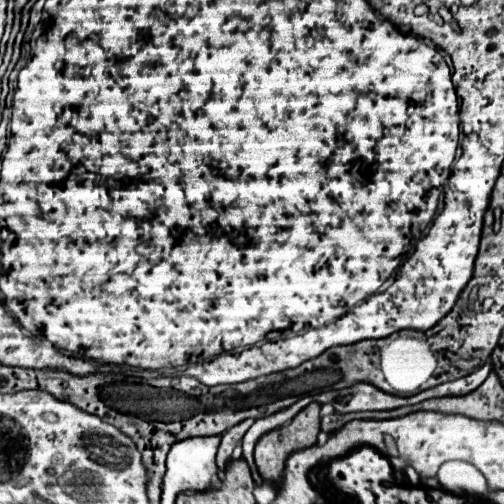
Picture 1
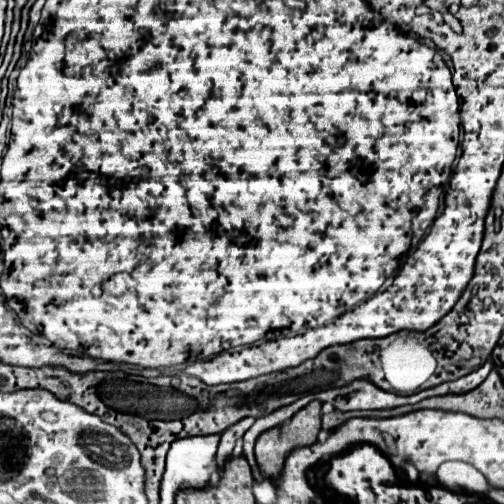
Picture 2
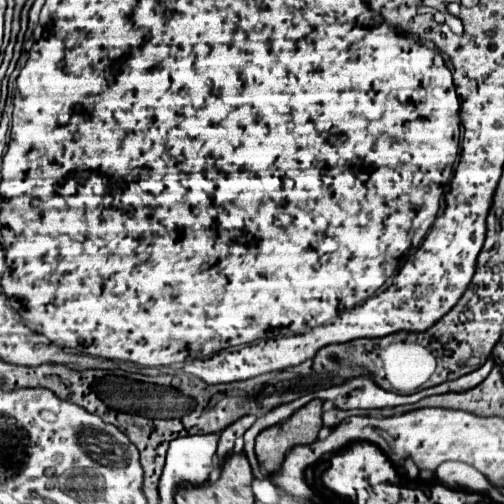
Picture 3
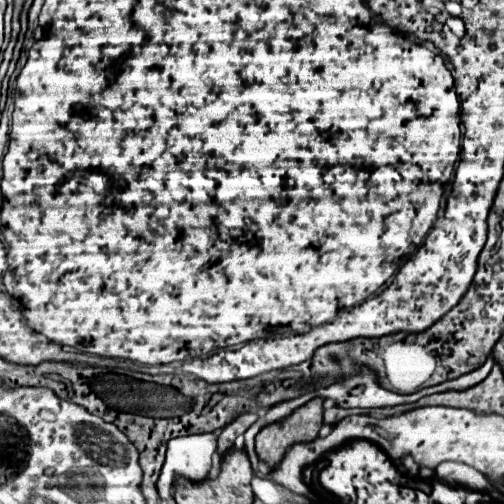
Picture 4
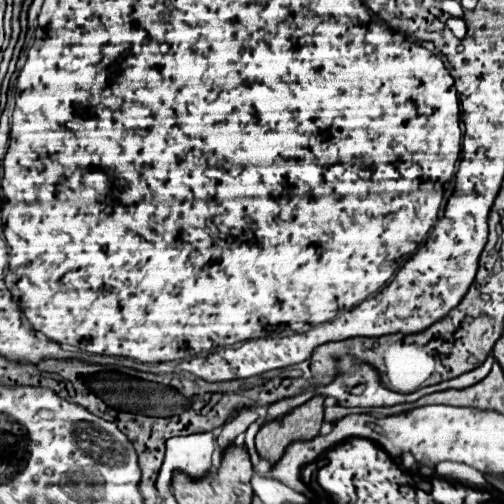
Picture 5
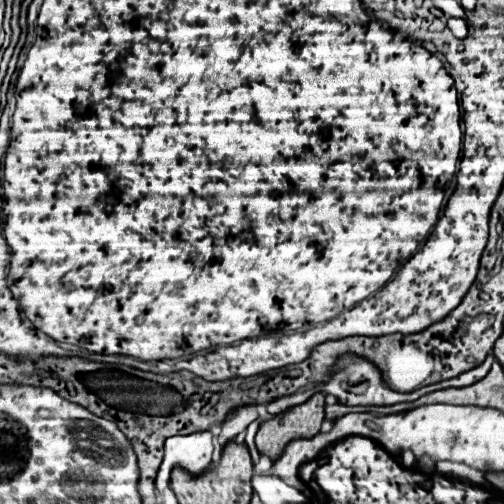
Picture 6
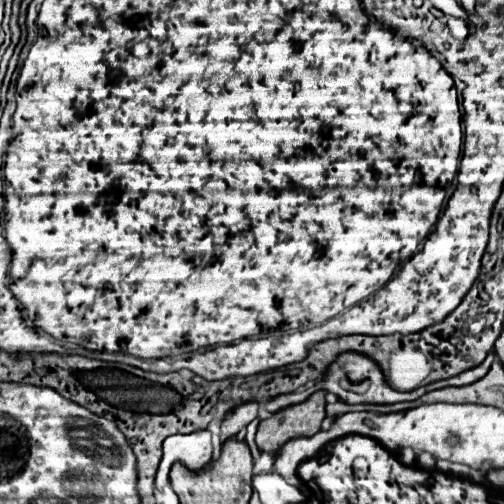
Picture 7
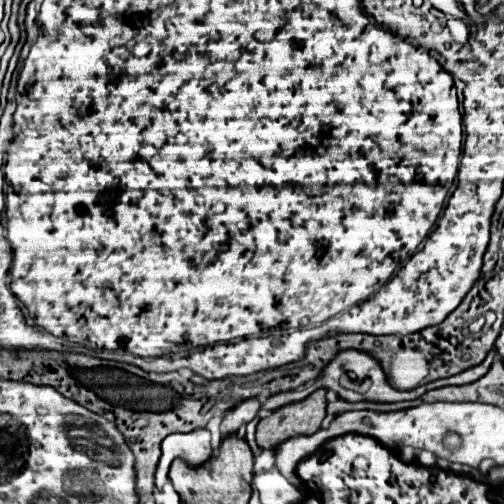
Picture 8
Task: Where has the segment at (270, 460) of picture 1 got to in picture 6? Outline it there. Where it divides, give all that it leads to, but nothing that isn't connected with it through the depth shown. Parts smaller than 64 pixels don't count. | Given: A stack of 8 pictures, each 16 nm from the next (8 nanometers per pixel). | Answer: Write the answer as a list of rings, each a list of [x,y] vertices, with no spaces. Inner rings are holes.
[[[316,394],[308,402],[288,410],[286,414],[264,420],[256,434],[256,448],[260,454],[268,456],[274,462],[280,458],[288,442],[316,436],[320,432],[322,420],[324,420],[324,394]]]

